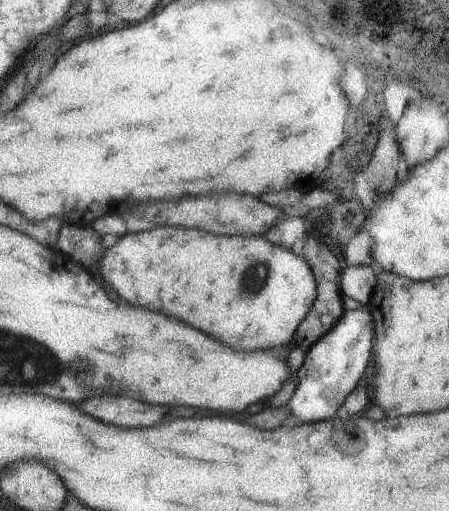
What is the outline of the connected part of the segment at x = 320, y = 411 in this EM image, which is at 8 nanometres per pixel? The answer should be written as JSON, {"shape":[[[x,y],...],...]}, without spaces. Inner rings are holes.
{"shape":[[[367,307],[356,310],[344,310],[341,317],[326,331],[313,345],[306,351],[300,367],[296,371],[297,383],[295,391],[287,400],[285,406],[300,421],[309,423],[324,420],[337,414],[338,407],[346,399],[346,395],[357,386],[358,381],[366,373],[369,365],[369,355],[371,355],[371,345],[373,345],[374,319],[371,317]]]}

